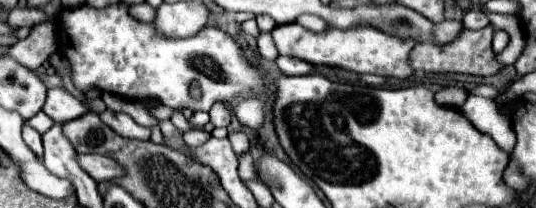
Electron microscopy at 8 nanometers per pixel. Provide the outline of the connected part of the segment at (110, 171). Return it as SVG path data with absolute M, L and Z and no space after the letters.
M79 155L79 161L95 181L113 181L125 175L125 169L107 155Z

